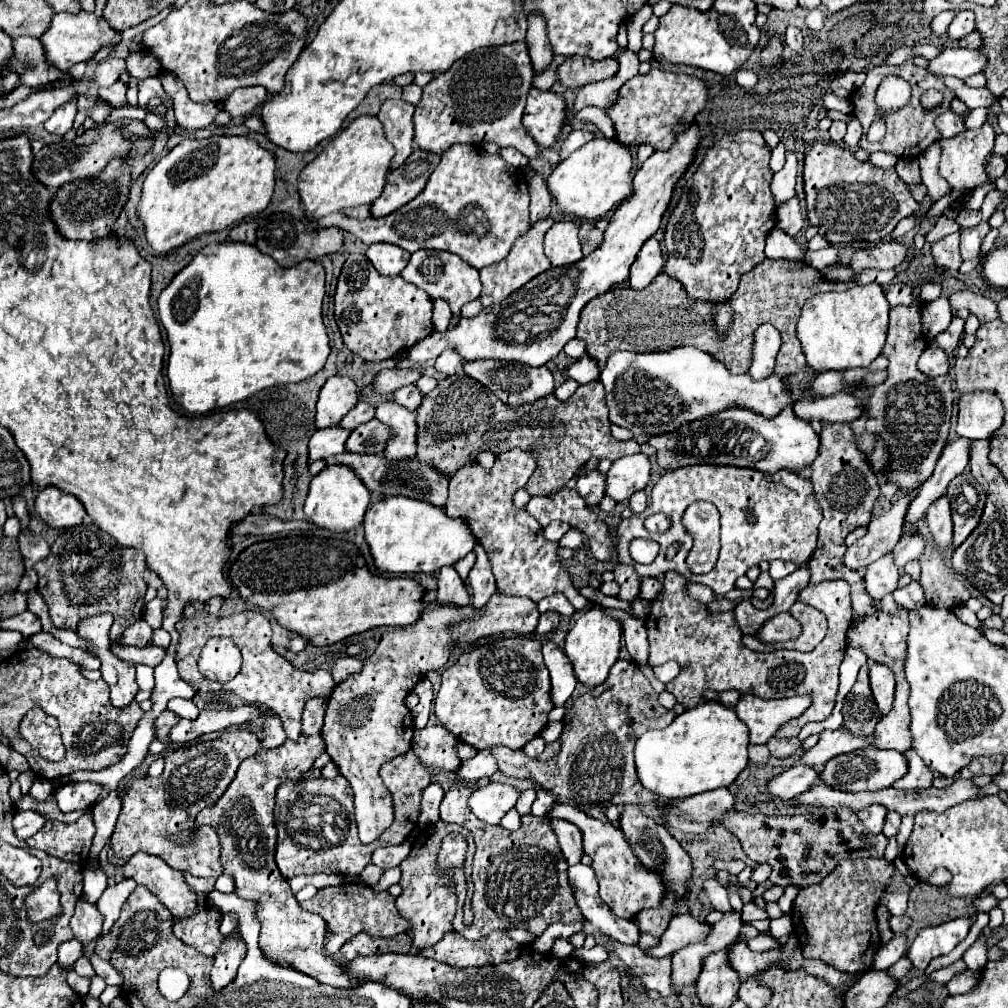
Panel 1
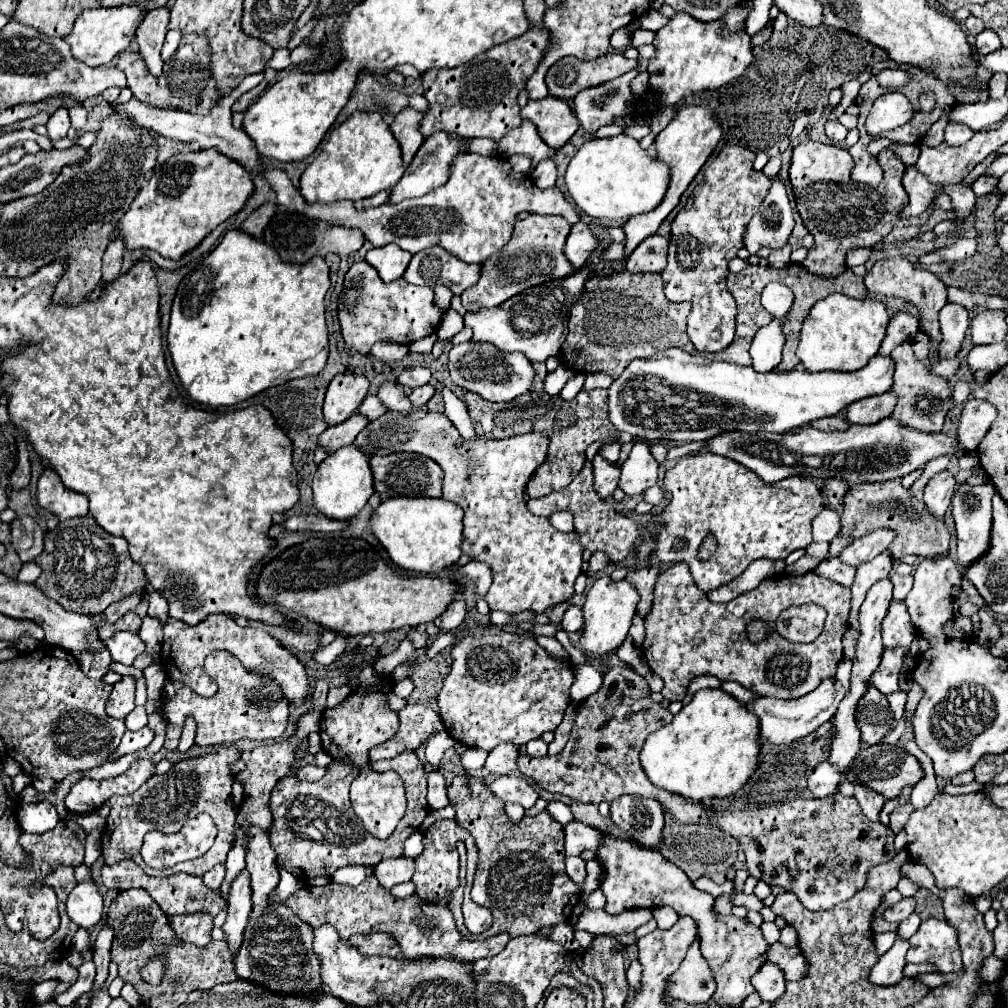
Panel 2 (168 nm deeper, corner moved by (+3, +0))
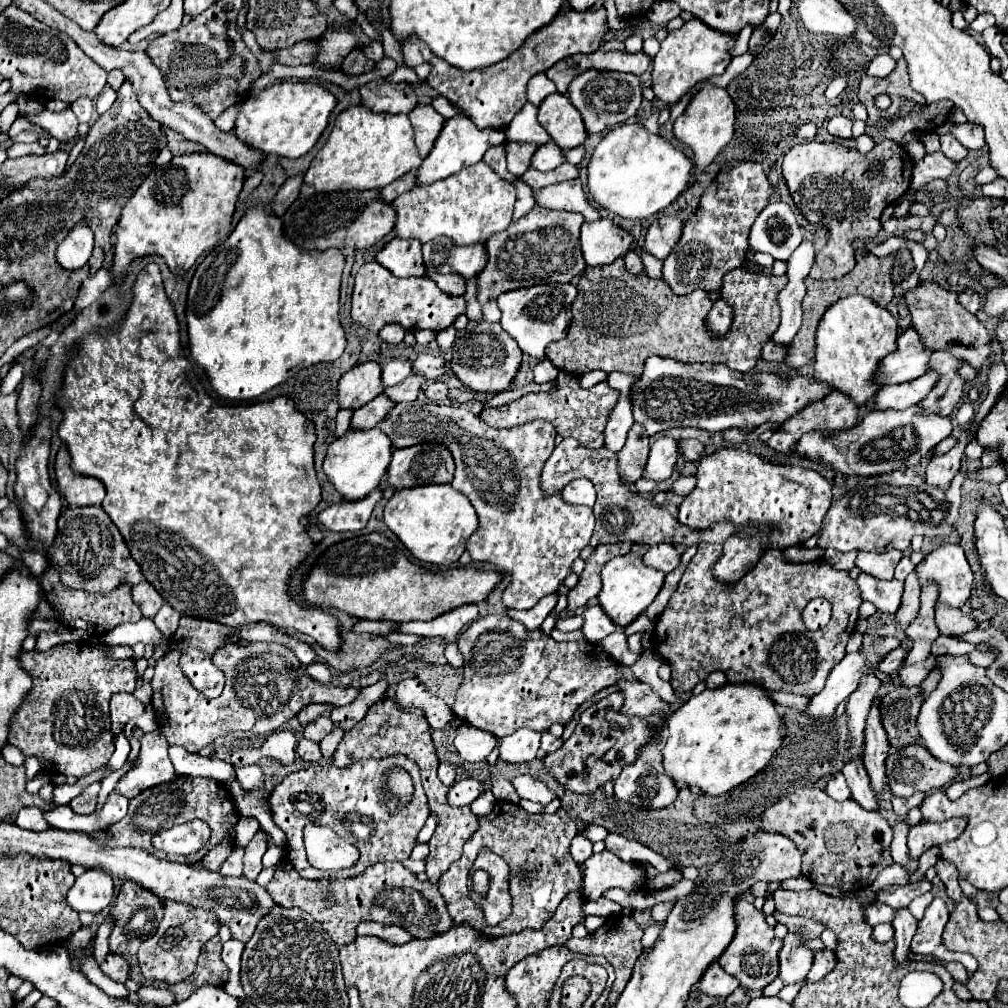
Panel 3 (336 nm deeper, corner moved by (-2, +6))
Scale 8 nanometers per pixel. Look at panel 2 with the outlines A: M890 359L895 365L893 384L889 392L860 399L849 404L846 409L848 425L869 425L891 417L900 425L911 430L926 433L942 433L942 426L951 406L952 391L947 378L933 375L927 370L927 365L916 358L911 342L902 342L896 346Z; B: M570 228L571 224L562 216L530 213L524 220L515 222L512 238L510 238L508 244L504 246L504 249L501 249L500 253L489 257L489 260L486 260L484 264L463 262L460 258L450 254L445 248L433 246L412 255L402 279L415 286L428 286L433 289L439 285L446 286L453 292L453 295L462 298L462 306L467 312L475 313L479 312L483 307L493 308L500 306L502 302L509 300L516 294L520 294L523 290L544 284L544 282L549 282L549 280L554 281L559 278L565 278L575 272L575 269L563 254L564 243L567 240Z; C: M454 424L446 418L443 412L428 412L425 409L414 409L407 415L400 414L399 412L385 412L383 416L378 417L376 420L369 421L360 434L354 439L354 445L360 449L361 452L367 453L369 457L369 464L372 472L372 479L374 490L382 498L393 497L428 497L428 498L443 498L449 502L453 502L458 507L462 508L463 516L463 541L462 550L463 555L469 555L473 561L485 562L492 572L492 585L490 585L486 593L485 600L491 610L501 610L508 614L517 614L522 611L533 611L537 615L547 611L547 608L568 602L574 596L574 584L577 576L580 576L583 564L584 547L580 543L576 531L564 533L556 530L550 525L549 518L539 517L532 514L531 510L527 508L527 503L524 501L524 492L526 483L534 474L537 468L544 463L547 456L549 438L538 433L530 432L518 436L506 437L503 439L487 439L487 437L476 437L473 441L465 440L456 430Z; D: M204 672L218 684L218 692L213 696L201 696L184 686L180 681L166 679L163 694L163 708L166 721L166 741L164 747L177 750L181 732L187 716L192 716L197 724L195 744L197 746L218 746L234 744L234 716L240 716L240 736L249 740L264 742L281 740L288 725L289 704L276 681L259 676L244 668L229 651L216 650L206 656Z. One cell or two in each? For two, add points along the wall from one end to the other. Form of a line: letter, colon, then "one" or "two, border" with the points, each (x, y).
A: two, border (889, 392), (892, 392), (896, 397), (890, 413), (891, 416)
B: two, border (481, 265), (477, 281), (459, 295)
C: two, border (369, 457), (400, 451), (417, 452), (430, 457), (442, 470), (442, 496)
D: one

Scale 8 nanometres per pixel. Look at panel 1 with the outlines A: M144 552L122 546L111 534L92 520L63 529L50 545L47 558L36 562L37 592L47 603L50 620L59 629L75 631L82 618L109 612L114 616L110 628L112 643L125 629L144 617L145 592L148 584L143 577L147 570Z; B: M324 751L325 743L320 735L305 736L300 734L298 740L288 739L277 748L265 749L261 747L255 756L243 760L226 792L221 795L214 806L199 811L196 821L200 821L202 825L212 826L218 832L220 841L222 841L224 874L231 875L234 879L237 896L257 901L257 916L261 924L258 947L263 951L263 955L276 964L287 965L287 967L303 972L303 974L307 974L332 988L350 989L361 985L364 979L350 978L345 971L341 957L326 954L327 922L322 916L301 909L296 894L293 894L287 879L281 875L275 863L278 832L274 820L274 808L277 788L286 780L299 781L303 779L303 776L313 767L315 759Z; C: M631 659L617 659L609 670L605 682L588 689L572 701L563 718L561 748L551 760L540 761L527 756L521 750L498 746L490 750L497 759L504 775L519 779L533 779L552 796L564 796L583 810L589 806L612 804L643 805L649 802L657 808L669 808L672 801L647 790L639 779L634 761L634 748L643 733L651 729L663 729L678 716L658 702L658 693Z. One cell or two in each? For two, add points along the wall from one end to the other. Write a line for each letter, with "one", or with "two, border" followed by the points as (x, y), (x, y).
A: one
B: one
C: one

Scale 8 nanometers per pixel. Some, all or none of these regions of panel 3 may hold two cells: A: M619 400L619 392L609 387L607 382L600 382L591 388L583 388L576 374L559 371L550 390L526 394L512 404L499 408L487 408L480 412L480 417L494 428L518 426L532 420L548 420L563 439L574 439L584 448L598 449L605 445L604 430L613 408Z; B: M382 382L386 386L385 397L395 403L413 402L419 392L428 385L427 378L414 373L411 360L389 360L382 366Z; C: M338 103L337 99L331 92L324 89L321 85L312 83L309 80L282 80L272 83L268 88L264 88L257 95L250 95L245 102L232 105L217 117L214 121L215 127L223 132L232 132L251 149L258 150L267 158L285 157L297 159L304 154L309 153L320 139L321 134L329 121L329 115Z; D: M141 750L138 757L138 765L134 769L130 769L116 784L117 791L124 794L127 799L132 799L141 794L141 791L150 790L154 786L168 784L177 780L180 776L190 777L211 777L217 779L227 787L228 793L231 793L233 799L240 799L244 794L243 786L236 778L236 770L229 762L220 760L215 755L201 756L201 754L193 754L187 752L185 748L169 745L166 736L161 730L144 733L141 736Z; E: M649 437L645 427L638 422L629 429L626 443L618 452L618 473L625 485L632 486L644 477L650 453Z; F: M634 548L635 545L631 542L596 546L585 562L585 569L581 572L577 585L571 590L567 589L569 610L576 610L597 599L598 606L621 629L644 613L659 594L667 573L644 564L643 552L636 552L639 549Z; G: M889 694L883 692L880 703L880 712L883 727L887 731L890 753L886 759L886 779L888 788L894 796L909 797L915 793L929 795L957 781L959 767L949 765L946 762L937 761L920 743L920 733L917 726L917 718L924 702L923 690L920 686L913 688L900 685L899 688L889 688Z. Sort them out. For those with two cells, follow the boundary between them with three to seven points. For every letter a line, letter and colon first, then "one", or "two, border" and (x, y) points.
A: one
B: two, border (412, 371), (402, 381), (386, 387)
C: two, border (240, 104), (234, 118), (233, 130)
D: two, border (170, 745), (167, 749), (167, 754), (174, 769), (180, 775)
E: one
F: two, border (633, 549), (615, 555), (600, 568), (601, 587), (596, 598)
G: two, border (919, 743), (905, 745), (891, 749)

